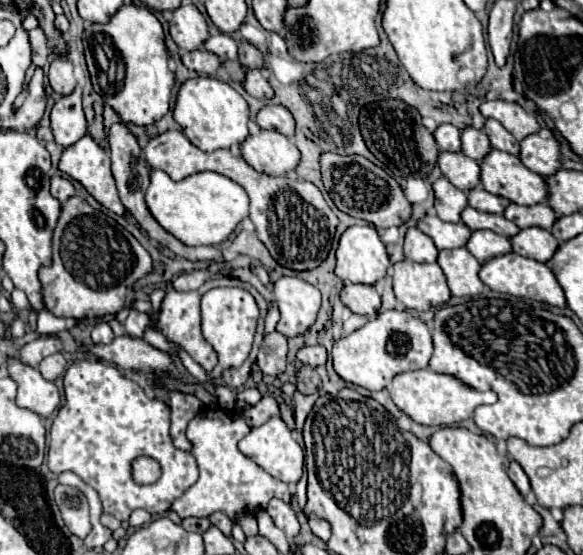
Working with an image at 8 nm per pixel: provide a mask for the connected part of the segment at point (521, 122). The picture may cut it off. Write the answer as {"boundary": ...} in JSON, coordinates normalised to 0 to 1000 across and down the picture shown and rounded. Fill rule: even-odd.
{"boundary":[[[837,180],[823,187],[823,202],[830,213],[854,216],[885,252],[895,252],[916,238],[923,238],[923,220],[913,205],[906,205],[892,187],[868,180]]]}

